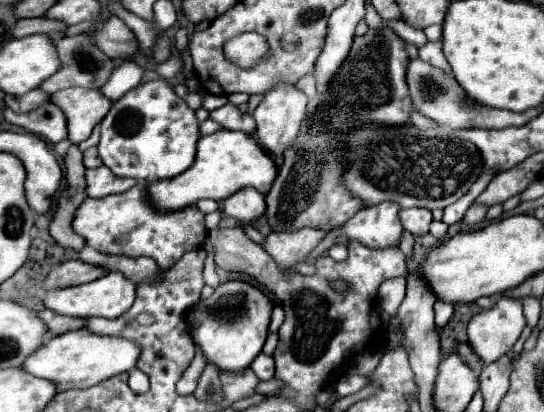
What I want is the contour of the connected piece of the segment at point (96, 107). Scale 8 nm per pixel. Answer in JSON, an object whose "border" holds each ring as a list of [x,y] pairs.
{"border":[[[70,87],[52,95],[52,103],[58,105],[68,121],[68,139],[80,143],[90,137],[92,129],[104,119],[112,101],[100,89]]]}

